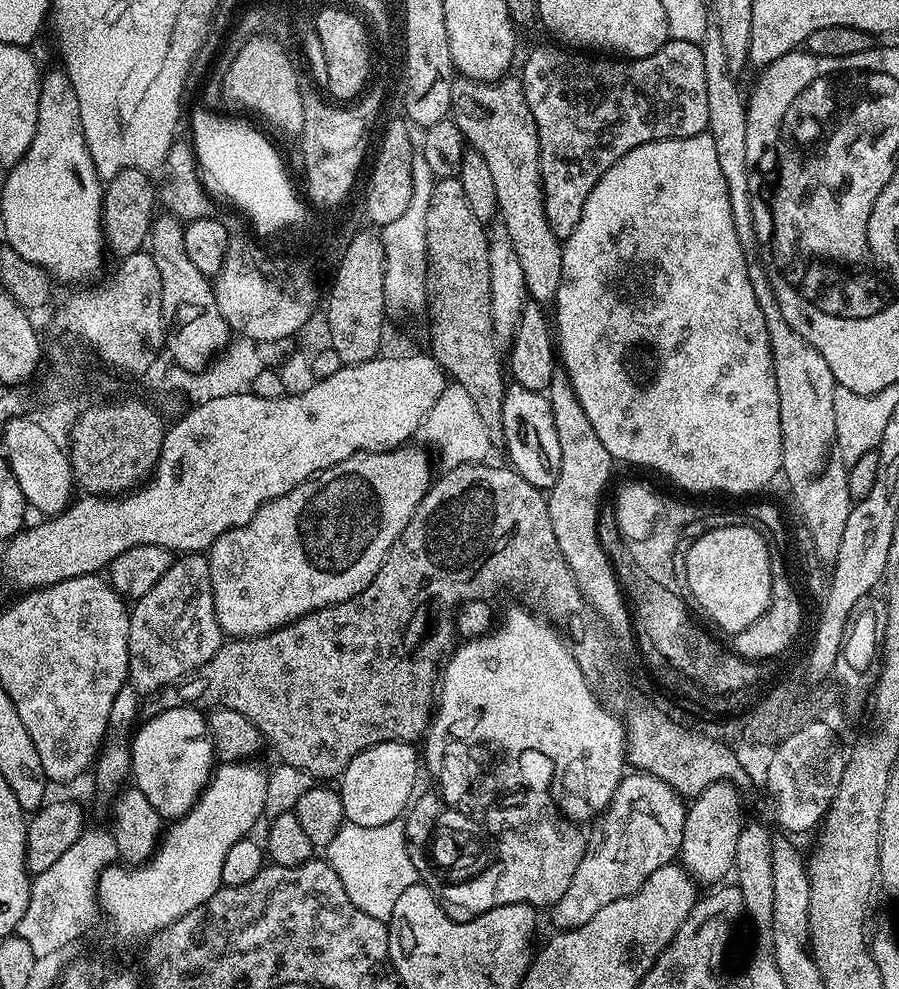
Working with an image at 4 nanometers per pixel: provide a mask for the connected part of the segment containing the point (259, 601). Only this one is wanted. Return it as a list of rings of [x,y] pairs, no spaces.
[[[401,446],[392,448],[388,452],[359,452],[354,454],[342,462],[338,462],[333,468],[327,468],[324,472],[317,472],[312,479],[294,486],[294,490],[266,502],[254,514],[254,518],[250,518],[250,522],[246,522],[246,526],[231,528],[226,534],[219,536],[213,542],[212,547],[207,549],[206,557],[209,562],[210,580],[213,582],[217,621],[220,623],[222,632],[232,638],[261,636],[267,632],[273,632],[274,629],[280,628],[283,624],[293,624],[298,618],[302,618],[314,610],[338,602],[346,602],[364,590],[365,585],[369,585],[376,577],[390,546],[394,546],[398,534],[402,534],[402,530],[406,530],[406,522],[410,522],[417,506],[434,483],[432,464],[428,461],[427,454],[420,448],[412,447]]]

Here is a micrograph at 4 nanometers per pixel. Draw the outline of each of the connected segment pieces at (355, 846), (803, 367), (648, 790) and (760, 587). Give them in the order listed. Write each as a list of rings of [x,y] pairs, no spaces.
[[[399,819],[369,829],[345,822],[338,834],[334,834],[334,842],[330,842],[326,849],[327,862],[334,874],[342,878],[342,886],[350,902],[354,902],[358,910],[370,914],[370,918],[385,922],[392,918],[398,894],[418,883],[418,868],[412,858],[404,825]]]
[[[749,259],[747,274],[754,288],[762,316],[766,318],[772,348],[772,369],[779,396],[779,426],[782,429],[781,471],[798,506],[815,555],[833,563],[841,545],[846,520],[851,512],[847,465],[836,455],[836,427],[834,426],[833,372],[826,360],[797,334],[778,306],[767,267]]]
[[[633,771],[621,780],[614,798],[604,809],[602,815],[591,825],[592,836],[587,837],[582,862],[578,862],[578,870],[574,870],[574,878],[570,878],[570,886],[566,886],[566,894],[558,898],[558,902],[550,909],[553,929],[577,928],[582,922],[590,922],[602,906],[610,906],[618,898],[633,896],[650,874],[662,866],[673,863],[680,855],[682,846],[682,830],[684,829],[684,813],[686,804],[666,782],[654,778],[645,772]]]
[[[748,522],[712,528],[690,546],[683,578],[696,604],[727,634],[746,630],[766,610],[772,593],[769,541]]]

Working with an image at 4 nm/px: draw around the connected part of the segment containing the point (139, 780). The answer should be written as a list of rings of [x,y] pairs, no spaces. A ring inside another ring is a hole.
[[[193,707],[170,709],[145,719],[142,724],[135,729],[136,737],[130,740],[131,779],[160,817],[175,822],[193,808],[212,779],[214,751],[205,713]]]

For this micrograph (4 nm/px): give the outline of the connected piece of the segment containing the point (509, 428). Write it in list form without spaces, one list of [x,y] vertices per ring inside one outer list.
[[[512,382],[504,389],[502,402],[503,447],[508,448],[507,463],[530,486],[551,490],[558,482],[558,470],[562,466],[562,450],[558,447],[558,430],[554,430],[554,414],[544,392],[526,390],[526,386]]]

